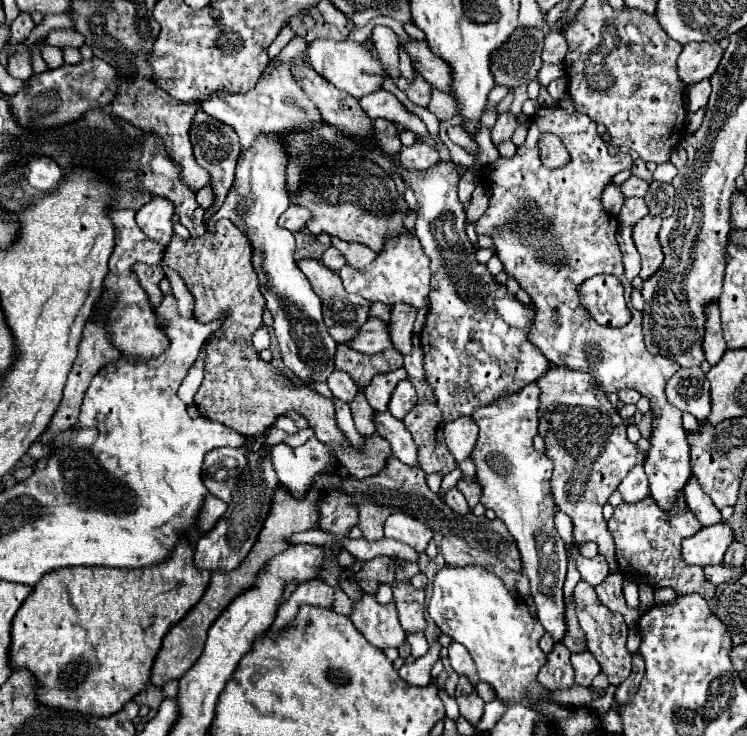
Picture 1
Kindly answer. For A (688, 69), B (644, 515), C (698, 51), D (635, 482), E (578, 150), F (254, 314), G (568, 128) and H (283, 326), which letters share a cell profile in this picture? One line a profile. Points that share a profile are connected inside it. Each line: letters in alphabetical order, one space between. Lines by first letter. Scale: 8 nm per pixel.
A C
B
D
E G
F
H

